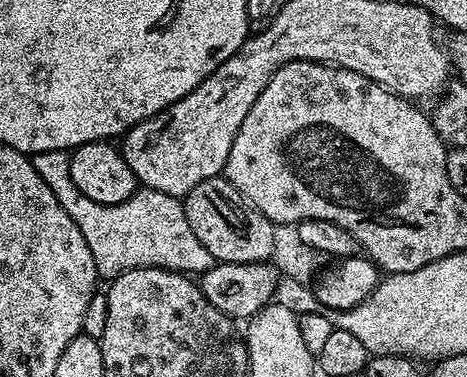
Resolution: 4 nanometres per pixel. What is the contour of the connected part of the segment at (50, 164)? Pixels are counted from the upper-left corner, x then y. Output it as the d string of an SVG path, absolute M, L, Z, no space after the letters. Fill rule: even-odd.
M66 150L44 151L35 153L31 161L39 177L53 191L58 204L82 232L94 257L99 279L110 282L134 268L165 268L170 272L201 276L216 263L191 229L179 197L142 186L126 202L100 204L78 190L70 178L69 158Z

